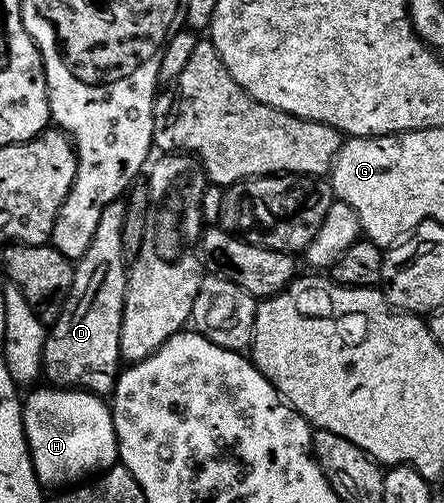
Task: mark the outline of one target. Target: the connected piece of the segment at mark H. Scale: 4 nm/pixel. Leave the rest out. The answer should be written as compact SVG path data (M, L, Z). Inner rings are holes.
M44 388L26 396L21 411L37 482L43 487L73 487L118 464L113 411L106 398L83 389Z

